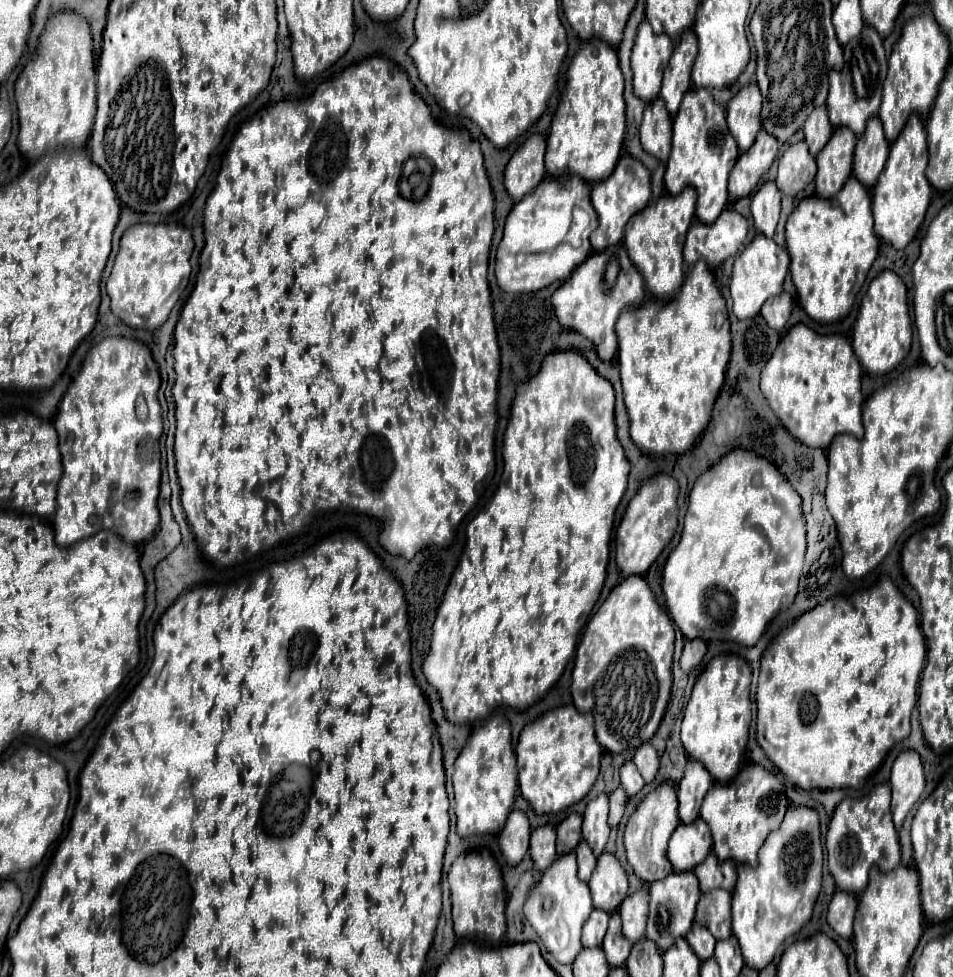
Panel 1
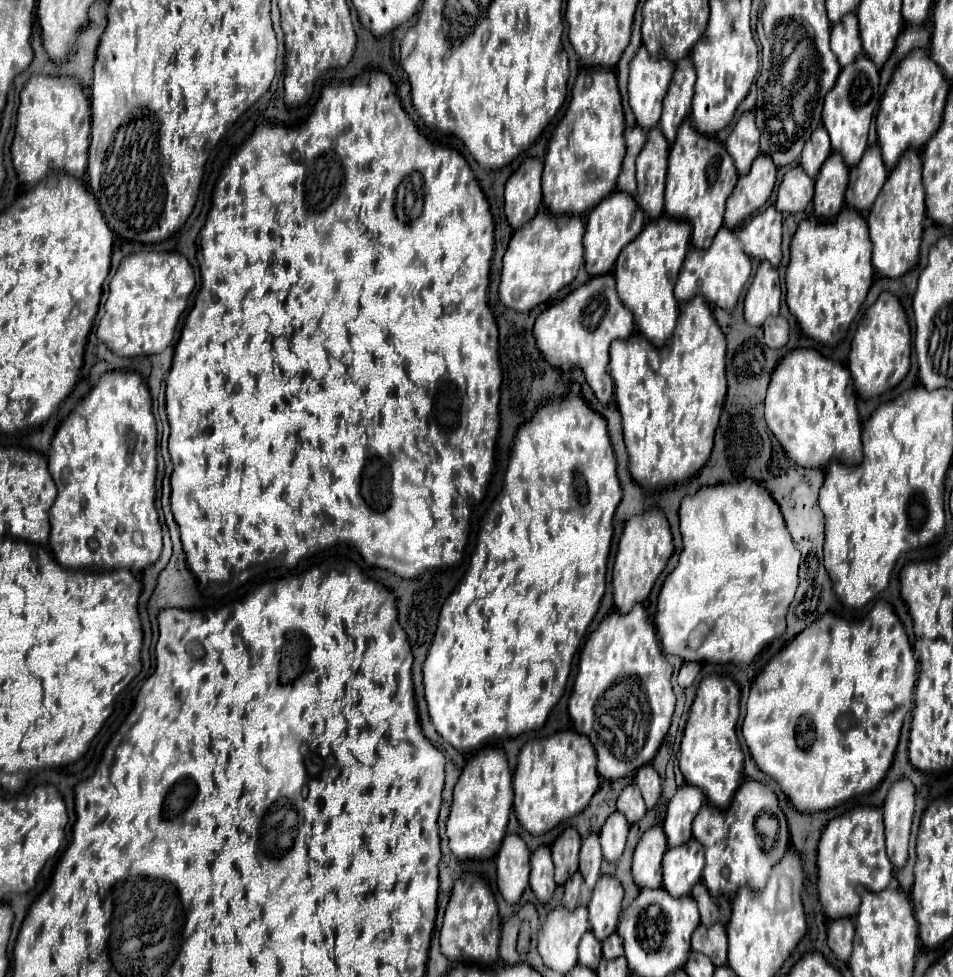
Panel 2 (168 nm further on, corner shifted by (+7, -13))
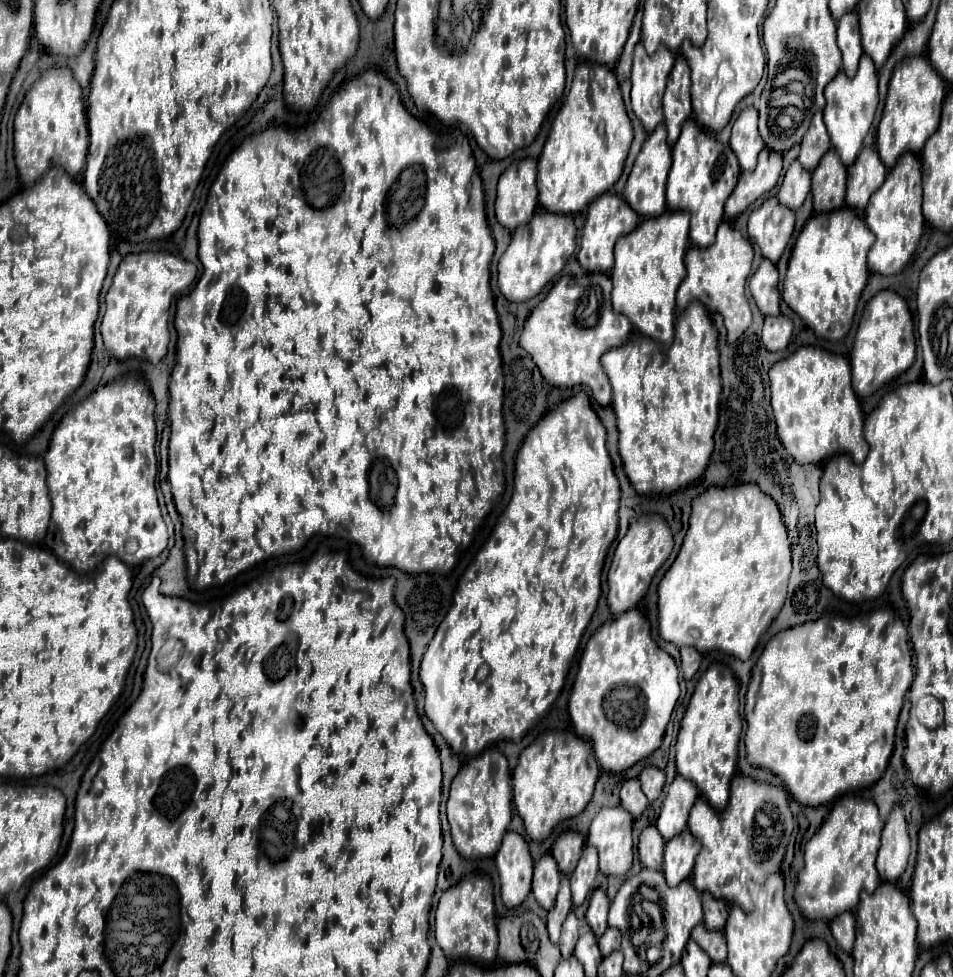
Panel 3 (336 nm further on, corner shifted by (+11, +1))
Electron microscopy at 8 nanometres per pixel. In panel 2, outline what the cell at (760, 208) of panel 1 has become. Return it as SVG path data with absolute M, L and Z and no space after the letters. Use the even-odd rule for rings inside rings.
M768 206L764 212L746 222L738 232L744 252L752 258L768 260L772 266L778 266L782 260L782 220L782 214L774 206Z

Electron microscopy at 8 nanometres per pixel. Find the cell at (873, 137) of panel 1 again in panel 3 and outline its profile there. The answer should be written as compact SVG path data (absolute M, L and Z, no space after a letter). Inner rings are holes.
M862 148L852 166L848 166L846 206L862 212L868 198L876 192L876 186L884 182L886 166L882 164L876 148Z

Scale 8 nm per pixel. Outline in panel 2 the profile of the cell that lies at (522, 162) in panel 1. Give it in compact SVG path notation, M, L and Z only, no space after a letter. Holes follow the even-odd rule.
M528 158L506 182L504 212L510 226L522 228L542 206L542 162Z

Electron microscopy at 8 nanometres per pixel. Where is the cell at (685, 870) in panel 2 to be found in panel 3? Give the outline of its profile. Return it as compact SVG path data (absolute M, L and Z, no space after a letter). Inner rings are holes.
M684 830L676 838L666 842L664 848L664 876L668 886L678 886L692 876L694 860L700 852L700 842L690 830Z

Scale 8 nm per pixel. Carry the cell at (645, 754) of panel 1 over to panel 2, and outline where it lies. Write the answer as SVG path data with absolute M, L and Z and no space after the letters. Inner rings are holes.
M650 764L642 766L638 770L638 774L636 774L636 784L638 784L638 788L640 788L640 792L642 792L644 800L646 800L648 810L654 808L658 798L660 798L660 792L662 792L662 782L660 782L658 772Z

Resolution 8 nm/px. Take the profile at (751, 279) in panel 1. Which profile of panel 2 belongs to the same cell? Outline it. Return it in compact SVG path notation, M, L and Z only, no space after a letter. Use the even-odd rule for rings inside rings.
M766 260L760 262L758 272L744 298L744 316L752 326L762 326L768 316L780 312L780 278L778 270Z

